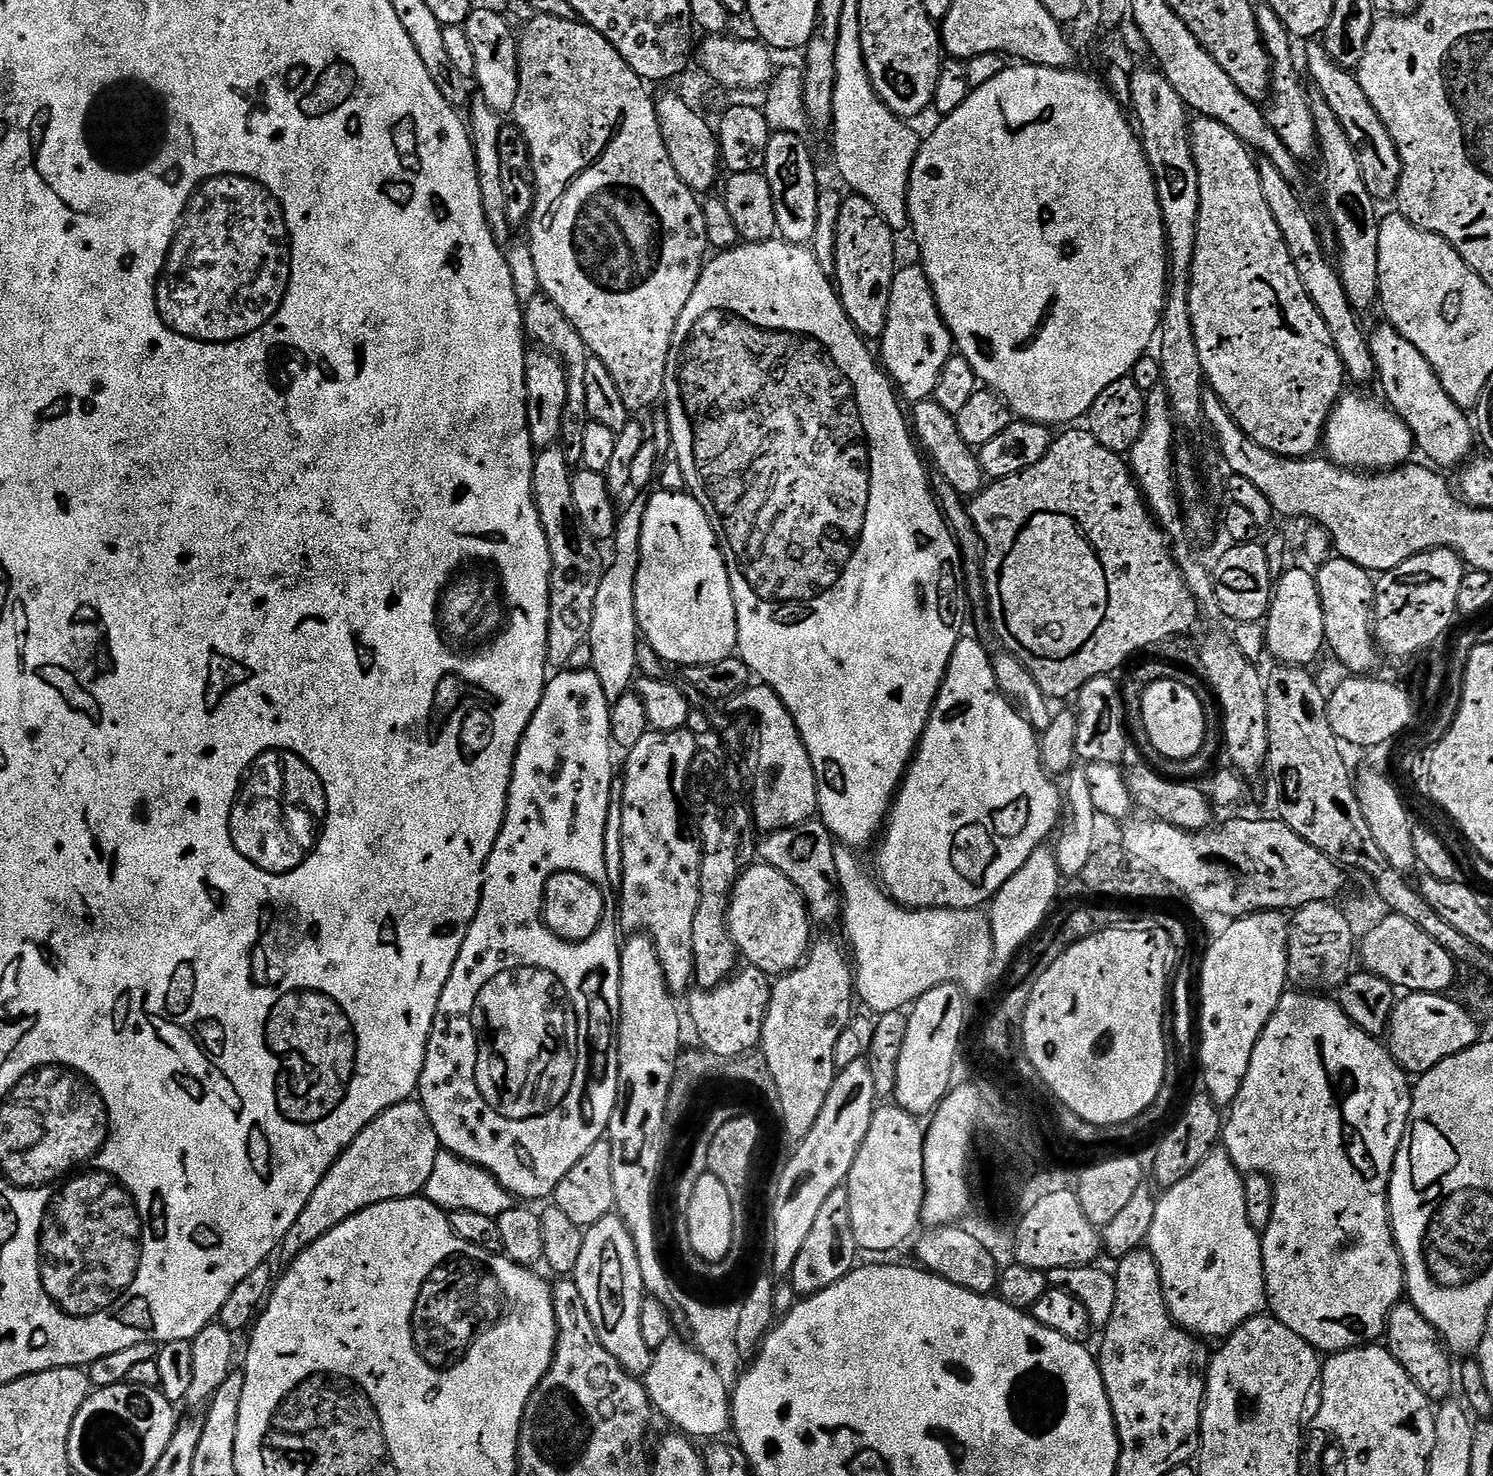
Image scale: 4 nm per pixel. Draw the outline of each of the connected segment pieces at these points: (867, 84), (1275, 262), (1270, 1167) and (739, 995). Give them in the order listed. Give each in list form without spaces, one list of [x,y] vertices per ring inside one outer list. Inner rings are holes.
[[[862,42],[859,44],[838,44],[834,50],[834,114],[832,115],[832,126],[830,129],[830,135],[832,135],[832,148],[836,151],[836,159],[834,160],[835,171],[838,172],[841,168],[844,168],[843,174],[839,175],[839,179],[842,181],[844,177],[848,178],[843,182],[855,195],[866,198],[866,202],[870,202],[874,206],[874,210],[878,210],[878,214],[883,220],[891,226],[893,233],[901,234],[900,232],[907,233],[910,225],[906,217],[905,211],[902,207],[902,195],[905,193],[908,185],[910,184],[910,163],[912,159],[915,159],[917,153],[920,152],[920,146],[922,143],[921,137],[916,137],[916,132],[911,128],[911,123],[905,122],[901,117],[895,116],[893,112],[888,109],[880,100],[880,96],[874,90],[872,85],[871,74],[868,73],[868,67],[866,66],[866,58],[864,57],[864,51],[862,50]]]
[[[1197,115],[1190,124],[1190,141],[1192,146],[1193,160],[1197,166],[1198,190],[1201,194],[1201,208],[1198,210],[1197,220],[1197,244],[1194,250],[1191,284],[1189,286],[1189,316],[1192,319],[1194,334],[1195,359],[1198,361],[1199,371],[1208,375],[1207,387],[1215,392],[1216,397],[1228,408],[1236,425],[1247,434],[1254,442],[1258,442],[1260,448],[1270,450],[1278,457],[1294,456],[1308,458],[1317,447],[1321,447],[1325,431],[1327,429],[1328,416],[1335,408],[1337,401],[1343,395],[1346,383],[1346,371],[1342,364],[1337,348],[1328,327],[1317,315],[1308,314],[1315,311],[1313,303],[1308,299],[1304,290],[1295,262],[1288,252],[1288,246],[1282,236],[1274,215],[1266,204],[1265,195],[1262,194],[1262,182],[1259,181],[1257,161],[1248,145],[1240,141],[1235,134],[1214,118]]]
[[[1300,990],[1285,991],[1284,996],[1278,1002],[1278,1010],[1270,1018],[1270,1022],[1262,1030],[1262,1034],[1258,1038],[1258,1042],[1254,1046],[1254,1054],[1250,1058],[1250,1070],[1246,1070],[1246,1078],[1242,1082],[1242,1086],[1236,1095],[1236,1101],[1230,1106],[1229,1114],[1222,1124],[1222,1148],[1230,1154],[1230,1158],[1236,1163],[1236,1167],[1240,1169],[1241,1173],[1251,1174],[1260,1172],[1264,1176],[1271,1179],[1272,1185],[1276,1187],[1276,1197],[1274,1198],[1274,1218],[1270,1218],[1270,1226],[1262,1234],[1262,1243],[1264,1246],[1264,1282],[1268,1285],[1268,1294],[1270,1297],[1270,1308],[1274,1313],[1276,1319],[1283,1322],[1286,1326],[1290,1326],[1290,1330],[1294,1330],[1294,1334],[1301,1336],[1305,1342],[1311,1344],[1313,1348],[1319,1350],[1324,1354],[1331,1354],[1333,1352],[1344,1352],[1348,1348],[1362,1348],[1365,1344],[1371,1344],[1379,1341],[1385,1335],[1385,1328],[1388,1324],[1388,1315],[1394,1310],[1397,1303],[1402,1300],[1405,1295],[1404,1279],[1406,1273],[1404,1271],[1404,1263],[1400,1257],[1400,1251],[1396,1245],[1396,1239],[1392,1233],[1392,1216],[1388,1213],[1388,1198],[1390,1189],[1388,1183],[1392,1180],[1392,1167],[1396,1164],[1396,1155],[1401,1155],[1402,1145],[1406,1140],[1406,1133],[1410,1128],[1410,1121],[1412,1118],[1412,1090],[1413,1085],[1410,1083],[1409,1073],[1401,1068],[1399,1062],[1392,1057],[1391,1052],[1383,1043],[1380,1044],[1375,1035],[1369,1034],[1363,1028],[1357,1028],[1354,1021],[1349,1018],[1346,1013],[1340,1009],[1339,1003],[1335,999],[1327,1000],[1329,998],[1324,994],[1305,994]]]
[[[752,965],[744,968],[715,988],[695,989],[688,1000],[694,1030],[713,1057],[737,1057],[760,1044],[764,1014],[771,996],[770,978]]]

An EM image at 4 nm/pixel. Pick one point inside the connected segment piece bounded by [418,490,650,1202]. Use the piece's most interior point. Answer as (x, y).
(529, 1084)

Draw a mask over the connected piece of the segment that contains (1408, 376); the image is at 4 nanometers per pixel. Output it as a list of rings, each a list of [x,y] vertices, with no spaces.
[[[1384,322],[1368,336],[1375,373],[1384,392],[1383,399],[1396,416],[1411,430],[1413,443],[1435,467],[1455,469],[1465,463],[1476,444],[1473,423],[1465,409],[1457,406],[1446,394],[1436,371],[1408,339],[1402,337],[1390,322]]]

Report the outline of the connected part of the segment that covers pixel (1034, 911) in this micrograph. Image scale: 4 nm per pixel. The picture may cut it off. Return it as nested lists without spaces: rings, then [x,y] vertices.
[[[1046,844],[1040,845],[1026,858],[1026,862],[1005,884],[996,891],[990,901],[992,946],[997,957],[1012,956],[1040,927],[1060,892],[1062,877],[1056,853]]]

